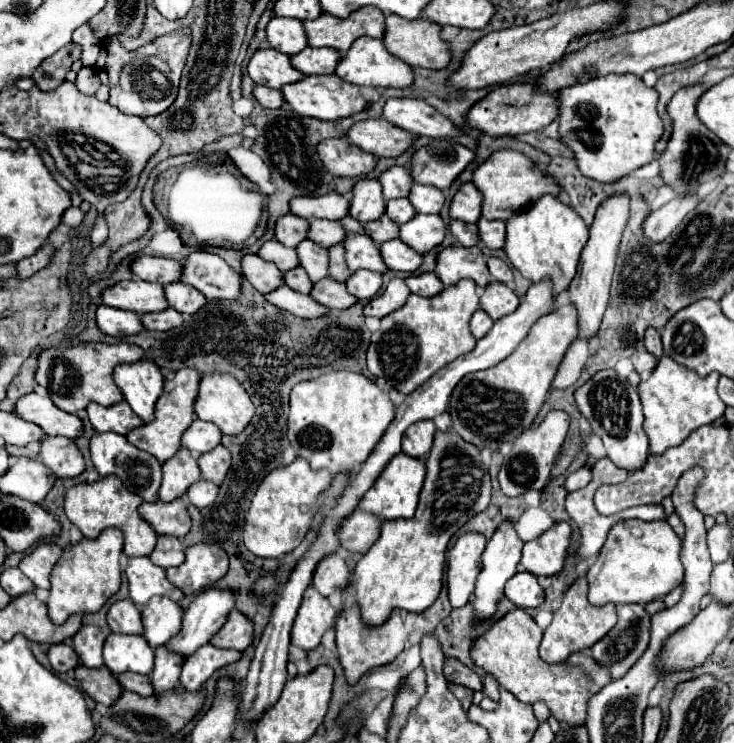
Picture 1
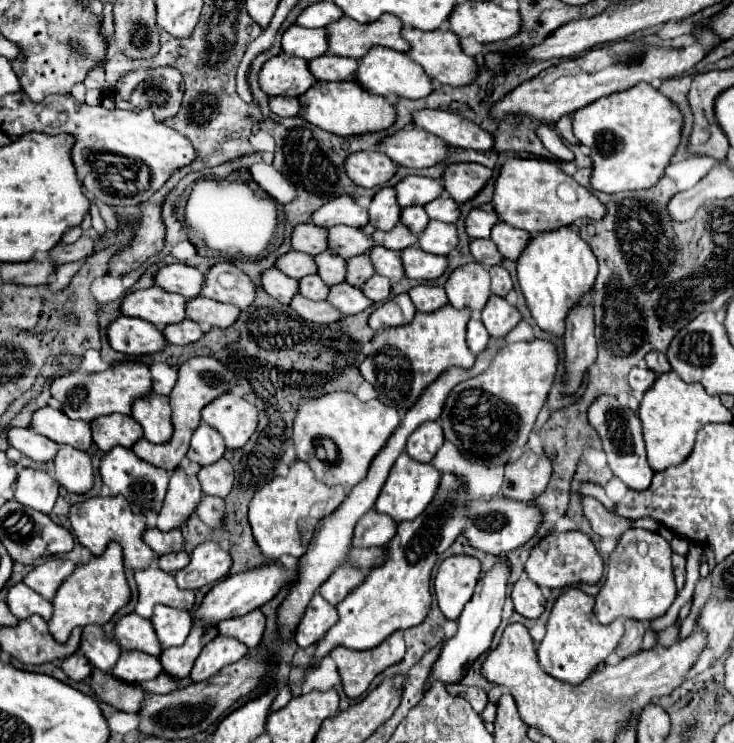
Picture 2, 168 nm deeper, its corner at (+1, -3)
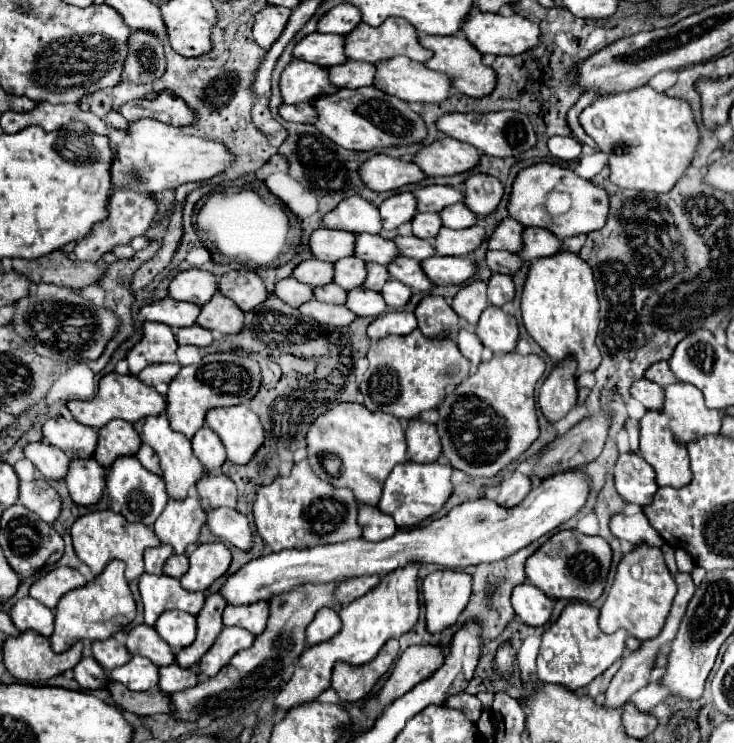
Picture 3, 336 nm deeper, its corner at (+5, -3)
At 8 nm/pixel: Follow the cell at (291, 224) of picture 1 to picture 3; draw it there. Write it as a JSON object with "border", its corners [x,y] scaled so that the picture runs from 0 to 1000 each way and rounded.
{"border":[[[433,307],[422,315],[420,334],[428,347],[455,353],[469,345],[480,345],[482,336],[482,318],[469,310],[447,310]]]}

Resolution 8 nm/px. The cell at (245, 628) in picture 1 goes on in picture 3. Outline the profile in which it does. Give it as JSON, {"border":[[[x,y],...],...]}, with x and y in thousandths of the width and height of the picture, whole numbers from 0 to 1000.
{"border":[[[349,810],[341,816],[308,816],[302,834],[305,834],[305,843],[335,845],[341,853],[351,856],[362,845],[365,810]]]}

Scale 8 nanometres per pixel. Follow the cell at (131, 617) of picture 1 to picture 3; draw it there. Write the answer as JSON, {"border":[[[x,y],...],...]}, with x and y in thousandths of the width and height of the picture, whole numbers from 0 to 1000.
{"border":[[[188,840],[172,851],[172,872],[177,880],[199,883],[213,896],[229,896],[237,891],[234,872],[215,856],[207,843],[199,840]]]}

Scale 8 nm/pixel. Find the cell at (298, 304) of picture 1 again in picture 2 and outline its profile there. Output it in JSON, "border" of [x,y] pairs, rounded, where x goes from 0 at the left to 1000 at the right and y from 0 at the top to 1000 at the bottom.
{"border":[[[411,396],[401,398],[395,412],[420,433],[433,433],[433,436],[452,436],[466,428],[466,420],[455,415],[450,406],[428,406],[414,401]]]}

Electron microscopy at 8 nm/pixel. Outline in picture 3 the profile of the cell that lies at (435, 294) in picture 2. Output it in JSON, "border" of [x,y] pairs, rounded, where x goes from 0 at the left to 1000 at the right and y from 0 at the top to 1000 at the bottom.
{"border":[[[578,398],[575,406],[564,417],[569,441],[578,452],[591,455],[602,450],[621,450],[624,444],[624,425],[610,412],[610,406],[602,398]]]}

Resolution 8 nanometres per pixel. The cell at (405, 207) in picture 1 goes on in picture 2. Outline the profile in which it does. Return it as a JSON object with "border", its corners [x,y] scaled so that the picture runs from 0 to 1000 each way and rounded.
{"border":[[[550,280],[548,283],[548,301],[553,301],[564,315],[575,315],[578,307],[583,304],[586,293],[578,285],[578,280]]]}

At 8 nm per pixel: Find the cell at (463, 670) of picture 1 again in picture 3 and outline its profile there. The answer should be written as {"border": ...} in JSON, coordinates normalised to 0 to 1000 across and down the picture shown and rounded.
{"border":[[[635,931],[613,937],[605,948],[613,950],[613,953],[624,953],[624,956],[629,956],[643,972],[649,972],[649,969],[654,966],[654,958],[657,958],[657,948],[654,948],[654,942],[651,942],[649,937],[643,937],[643,934],[635,934]]]}

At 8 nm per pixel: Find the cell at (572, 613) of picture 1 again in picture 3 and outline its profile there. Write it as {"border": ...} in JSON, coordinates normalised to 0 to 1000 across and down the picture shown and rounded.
{"border":[[[801,810],[771,813],[763,832],[738,853],[736,880],[730,888],[733,915],[787,929],[801,923],[815,907],[828,902],[834,891],[850,880],[850,861],[856,851],[842,848],[837,853],[823,853],[815,845],[815,826],[815,818],[804,816]]]}

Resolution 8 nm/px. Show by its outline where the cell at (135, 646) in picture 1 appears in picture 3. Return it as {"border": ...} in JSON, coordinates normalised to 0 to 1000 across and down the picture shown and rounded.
{"border":[[[180,883],[177,891],[155,899],[150,904],[150,913],[169,921],[174,929],[207,929],[215,921],[215,896],[193,883]]]}

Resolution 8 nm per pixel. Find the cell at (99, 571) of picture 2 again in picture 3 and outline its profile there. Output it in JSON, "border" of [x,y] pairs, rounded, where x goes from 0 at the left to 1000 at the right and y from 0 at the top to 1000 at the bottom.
{"border":[[[150,754],[139,773],[101,797],[90,797],[76,816],[76,843],[68,856],[74,878],[93,875],[104,861],[144,861],[163,845],[174,843],[185,829],[185,810],[174,791],[169,775],[169,759],[163,754]]]}

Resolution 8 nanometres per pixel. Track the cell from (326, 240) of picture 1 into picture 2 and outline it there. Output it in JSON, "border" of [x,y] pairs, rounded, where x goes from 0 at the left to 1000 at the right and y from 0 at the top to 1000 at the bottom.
{"border":[[[455,304],[455,307],[447,307],[447,312],[450,312],[450,336],[460,339],[466,347],[480,347],[480,345],[499,342],[512,328],[504,318],[499,318],[488,307]]]}

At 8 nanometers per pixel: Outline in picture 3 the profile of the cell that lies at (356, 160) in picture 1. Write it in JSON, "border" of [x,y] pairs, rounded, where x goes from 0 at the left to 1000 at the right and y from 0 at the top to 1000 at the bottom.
{"border":[[[510,207],[501,213],[493,226],[488,226],[488,237],[493,237],[496,250],[510,258],[542,256],[553,248],[569,248],[578,240],[567,221],[526,207]]]}

